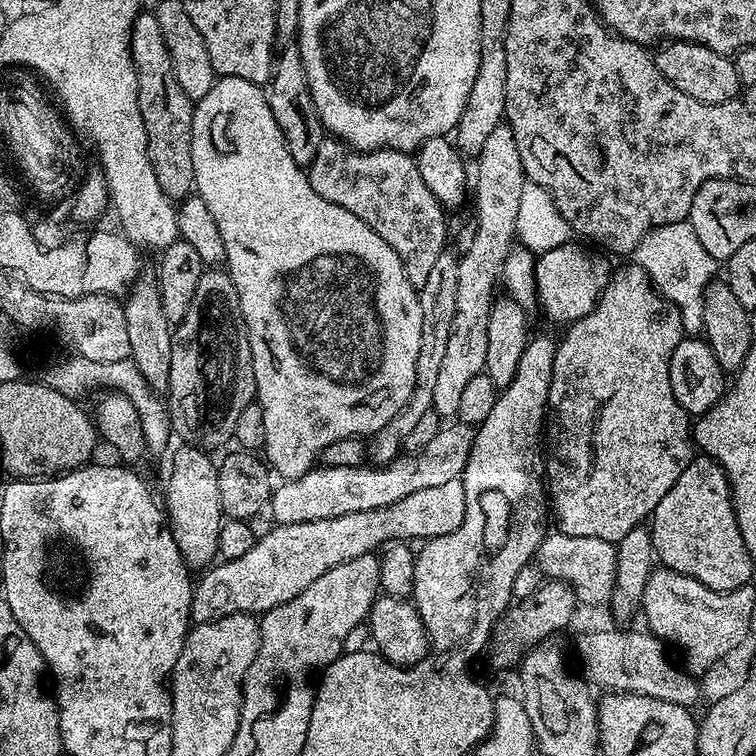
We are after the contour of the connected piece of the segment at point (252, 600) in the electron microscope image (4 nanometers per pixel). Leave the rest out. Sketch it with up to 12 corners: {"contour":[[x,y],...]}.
{"contour":[[464,481],[276,524],[195,581],[192,620],[269,612],[389,542],[454,534]]}

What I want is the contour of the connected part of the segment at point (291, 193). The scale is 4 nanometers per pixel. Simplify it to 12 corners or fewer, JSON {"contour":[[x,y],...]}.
{"contour":[[261,85],[192,110],[265,422],[297,480],[414,390],[420,297],[314,194]]}

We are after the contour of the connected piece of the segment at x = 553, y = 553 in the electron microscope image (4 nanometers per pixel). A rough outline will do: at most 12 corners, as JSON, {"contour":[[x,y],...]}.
{"contour":[[545,535],[543,575],[573,588],[581,605],[607,605],[616,544]]}

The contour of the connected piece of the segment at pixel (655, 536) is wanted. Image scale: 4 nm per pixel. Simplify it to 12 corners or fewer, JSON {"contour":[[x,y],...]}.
{"contour":[[693,455],[652,512],[656,559],[715,592],[754,562],[717,460]]}

